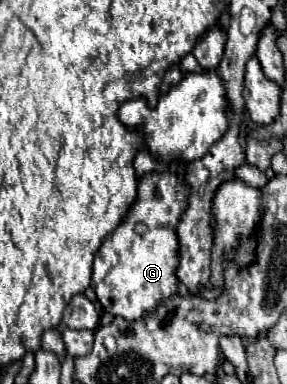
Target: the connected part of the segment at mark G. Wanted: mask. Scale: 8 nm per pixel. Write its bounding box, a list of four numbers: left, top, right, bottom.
[92,172,188,320]

